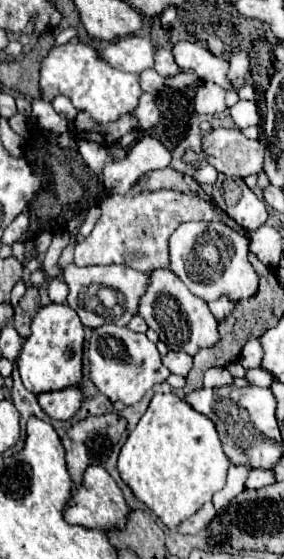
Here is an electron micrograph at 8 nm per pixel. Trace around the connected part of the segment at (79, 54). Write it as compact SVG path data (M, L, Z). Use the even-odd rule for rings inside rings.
M67 42L55 46L41 62L41 96L53 100L55 96L67 96L79 112L87 112L97 124L107 124L131 114L137 108L143 94L137 74L125 74L107 64L97 50L83 50L81 42Z

